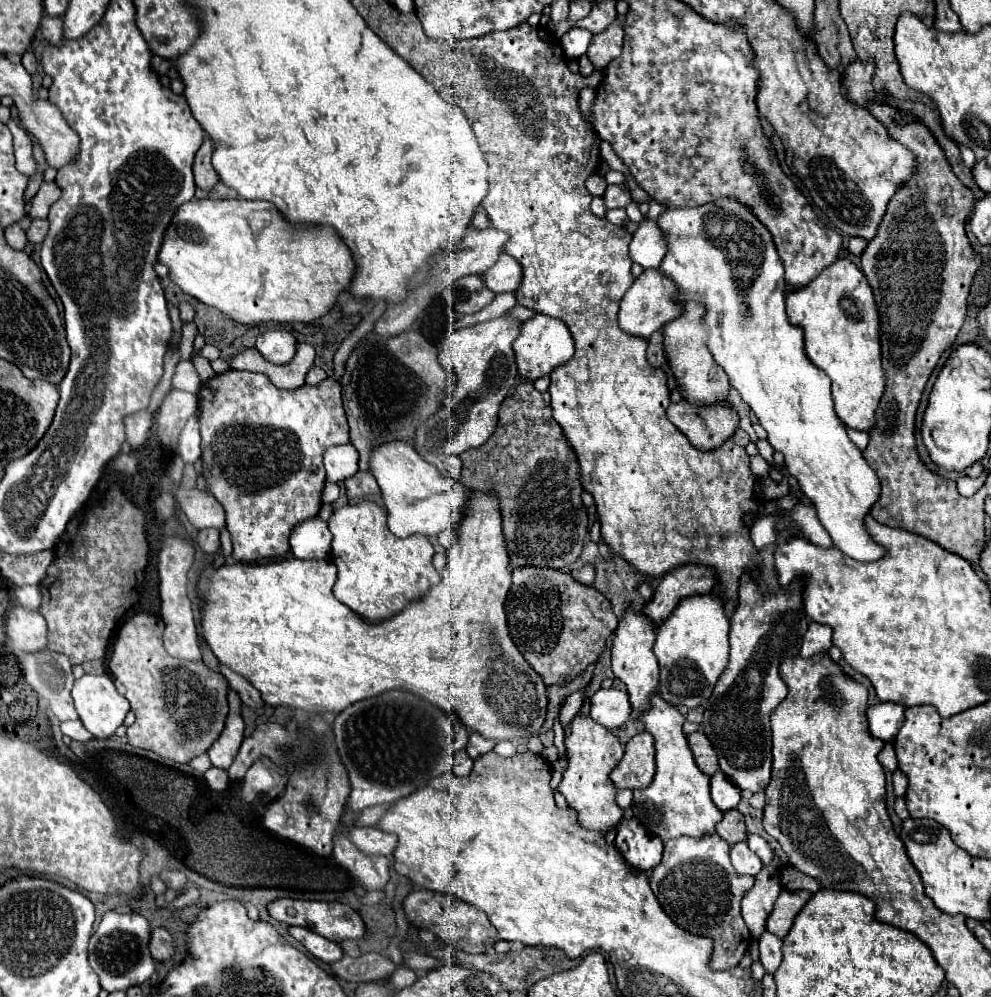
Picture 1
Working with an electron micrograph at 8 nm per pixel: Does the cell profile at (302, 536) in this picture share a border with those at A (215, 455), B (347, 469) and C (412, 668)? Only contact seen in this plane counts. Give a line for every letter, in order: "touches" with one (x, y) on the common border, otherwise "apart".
A: touches (292, 528)
B: apart
C: touches (309, 559)

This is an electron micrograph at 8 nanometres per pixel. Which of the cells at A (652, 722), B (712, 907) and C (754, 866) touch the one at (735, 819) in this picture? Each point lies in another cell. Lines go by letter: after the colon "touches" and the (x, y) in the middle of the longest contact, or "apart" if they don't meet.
A: touches (718, 822)
B: touches (722, 838)
C: touches (736, 842)

